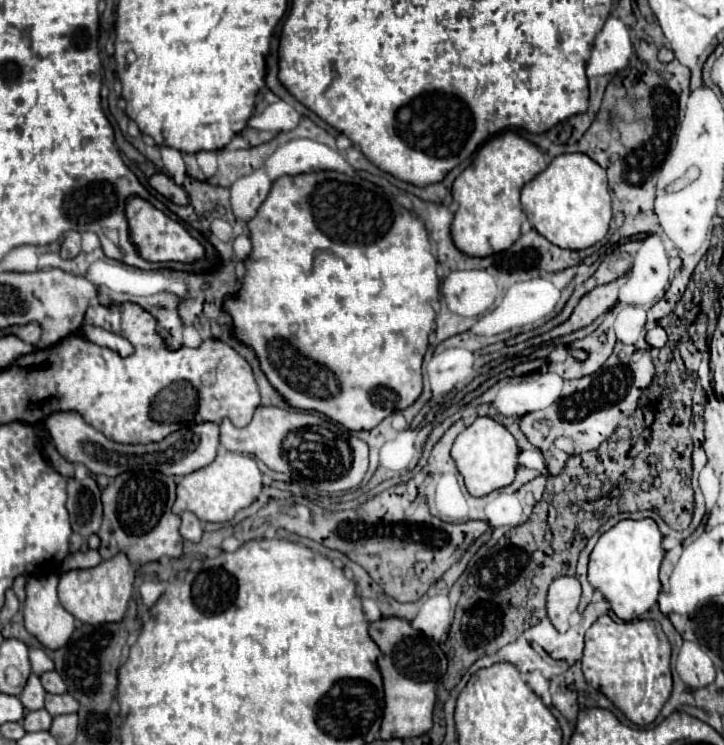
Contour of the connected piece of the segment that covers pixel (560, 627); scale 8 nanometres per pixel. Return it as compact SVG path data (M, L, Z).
M562 576L556 578L550 588L548 588L548 598L546 598L546 610L552 626L558 632L568 630L568 618L572 612L576 612L578 602L580 602L580 582L574 576Z

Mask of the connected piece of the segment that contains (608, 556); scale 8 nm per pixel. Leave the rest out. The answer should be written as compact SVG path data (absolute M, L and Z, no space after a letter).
M620 520L596 542L590 554L588 582L592 588L602 592L620 620L634 620L646 614L658 600L658 592L662 588L658 580L658 568L662 558L662 534L654 520Z

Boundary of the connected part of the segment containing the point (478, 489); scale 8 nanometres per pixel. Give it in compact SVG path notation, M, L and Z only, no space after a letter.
M476 418L464 432L460 432L452 446L452 460L458 472L464 476L464 484L472 496L486 496L492 490L504 488L514 480L518 468L518 444L514 436L492 418Z

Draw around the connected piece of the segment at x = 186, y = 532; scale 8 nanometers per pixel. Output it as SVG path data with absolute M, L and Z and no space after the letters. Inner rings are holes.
M184 512L180 518L182 518L182 524L180 524L182 538L188 542L200 542L200 536L202 536L200 520L192 512Z

